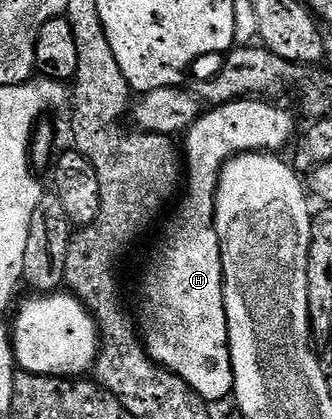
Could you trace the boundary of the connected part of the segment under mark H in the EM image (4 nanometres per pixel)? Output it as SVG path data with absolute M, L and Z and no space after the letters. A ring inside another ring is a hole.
M265 98L218 104L202 111L198 120L184 133L183 160L187 165L187 183L180 197L181 205L165 228L165 237L149 268L149 281L137 296L135 316L145 351L156 364L175 373L207 402L228 401L233 395L225 279L219 234L213 225L217 183L225 161L234 156L243 152L277 154L282 151L280 148L288 146L289 139L291 144L298 131L297 124L292 114L277 104L280 103Z

